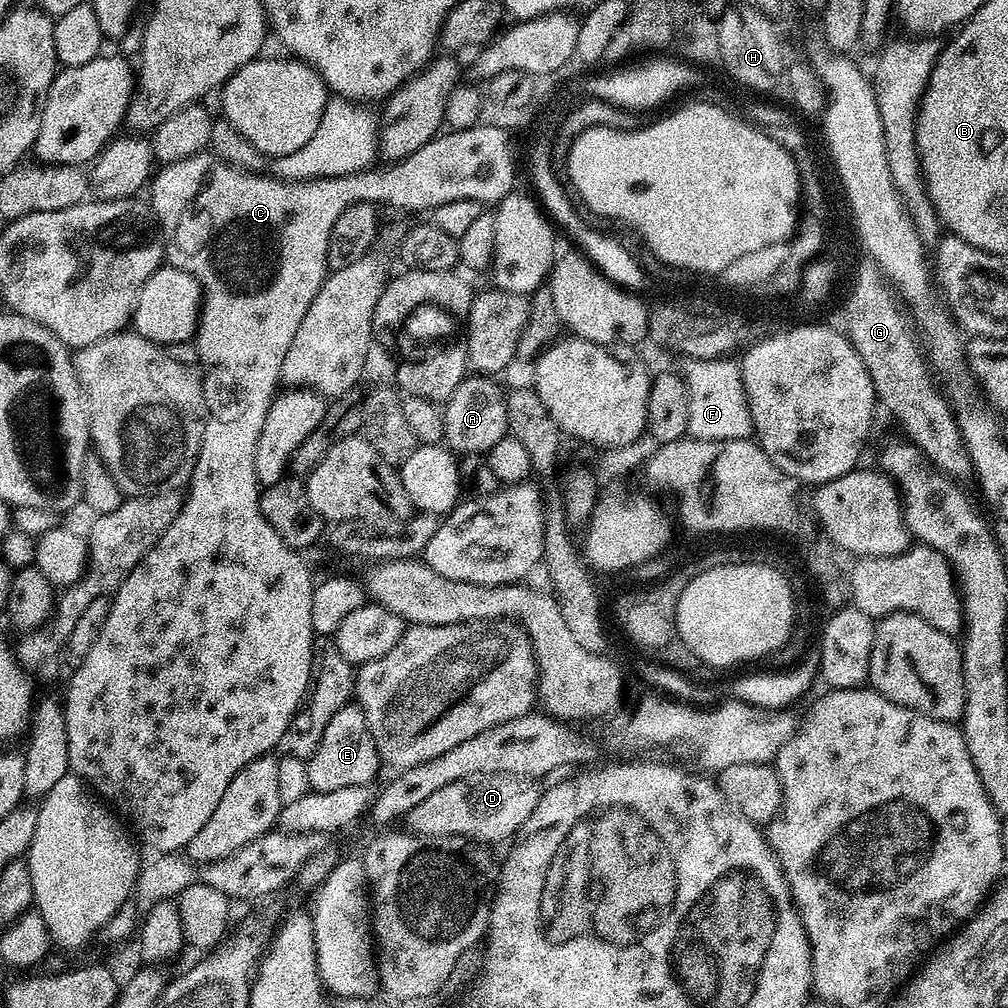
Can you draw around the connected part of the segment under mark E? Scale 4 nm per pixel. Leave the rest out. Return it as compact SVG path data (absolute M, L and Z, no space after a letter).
M350 702L338 710L334 718L330 718L330 726L326 726L326 734L322 734L318 750L306 763L308 786L313 792L346 790L346 786L368 786L373 783L371 780L382 769L382 761L359 704Z

